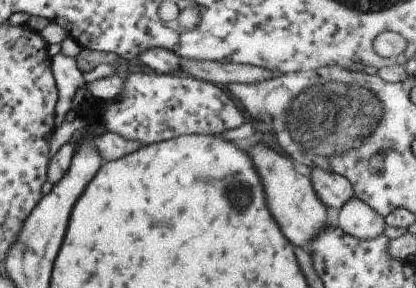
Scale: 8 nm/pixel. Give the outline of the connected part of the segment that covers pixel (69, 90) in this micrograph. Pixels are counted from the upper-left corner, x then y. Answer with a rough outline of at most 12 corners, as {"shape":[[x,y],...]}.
{"shape":[[57,53],[50,69],[57,90],[53,127],[71,110],[82,86],[73,57]]}

